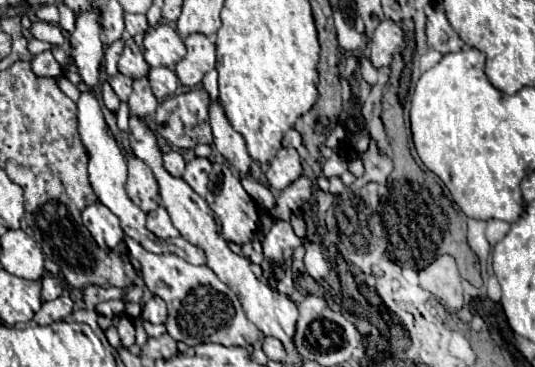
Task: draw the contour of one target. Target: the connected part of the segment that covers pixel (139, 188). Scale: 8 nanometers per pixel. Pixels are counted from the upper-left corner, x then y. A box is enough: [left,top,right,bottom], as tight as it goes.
[127,155,161,213]

